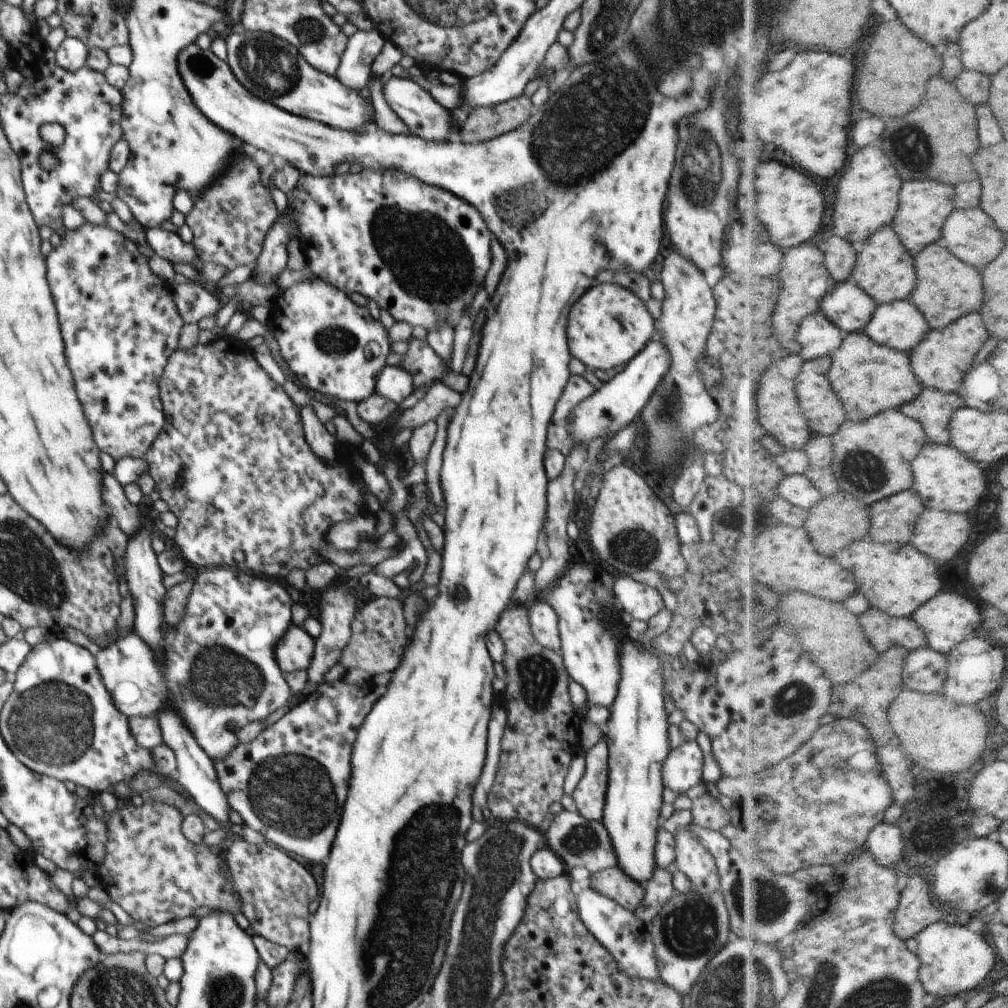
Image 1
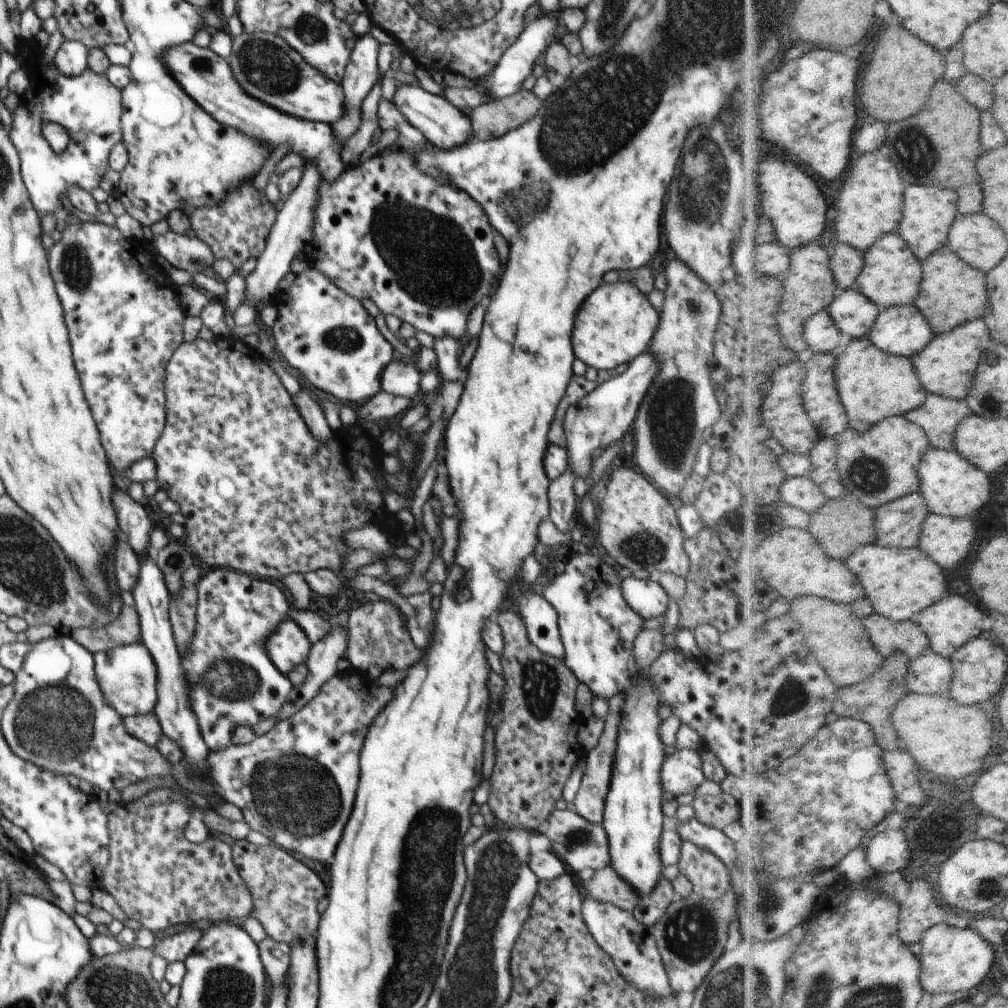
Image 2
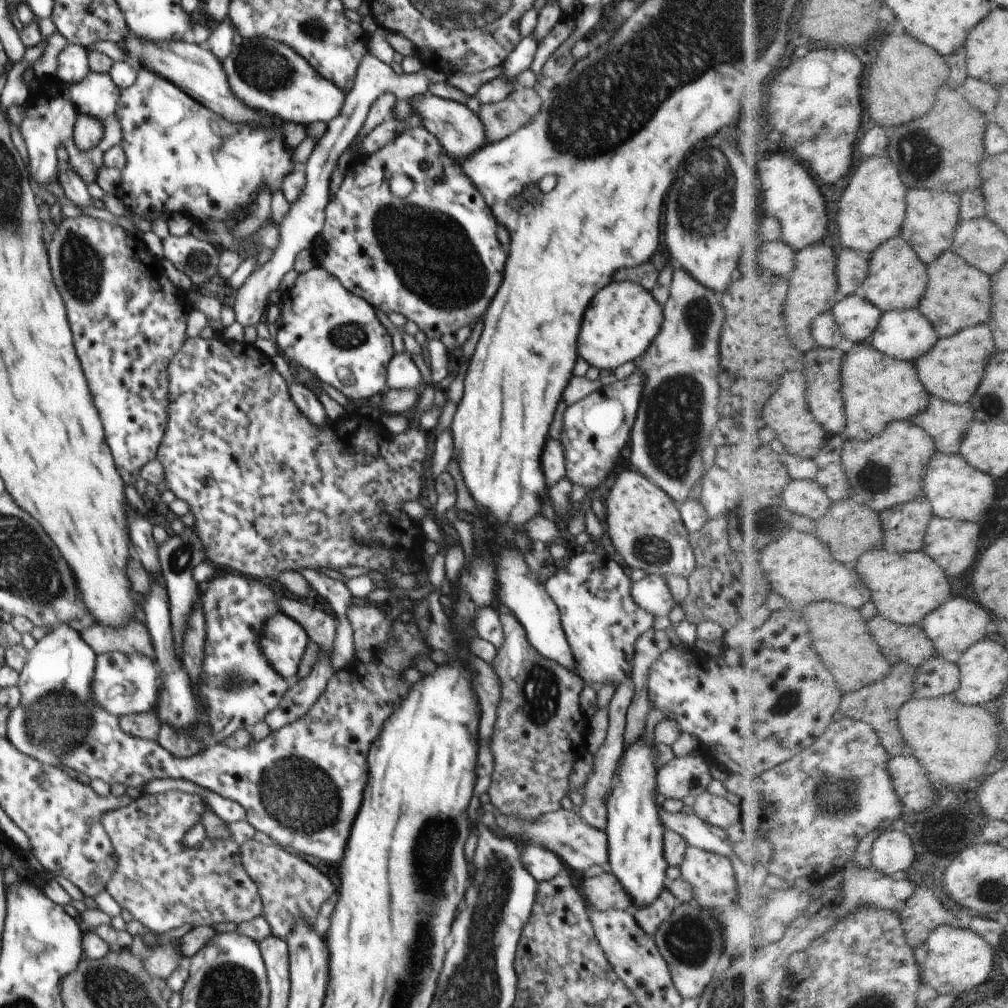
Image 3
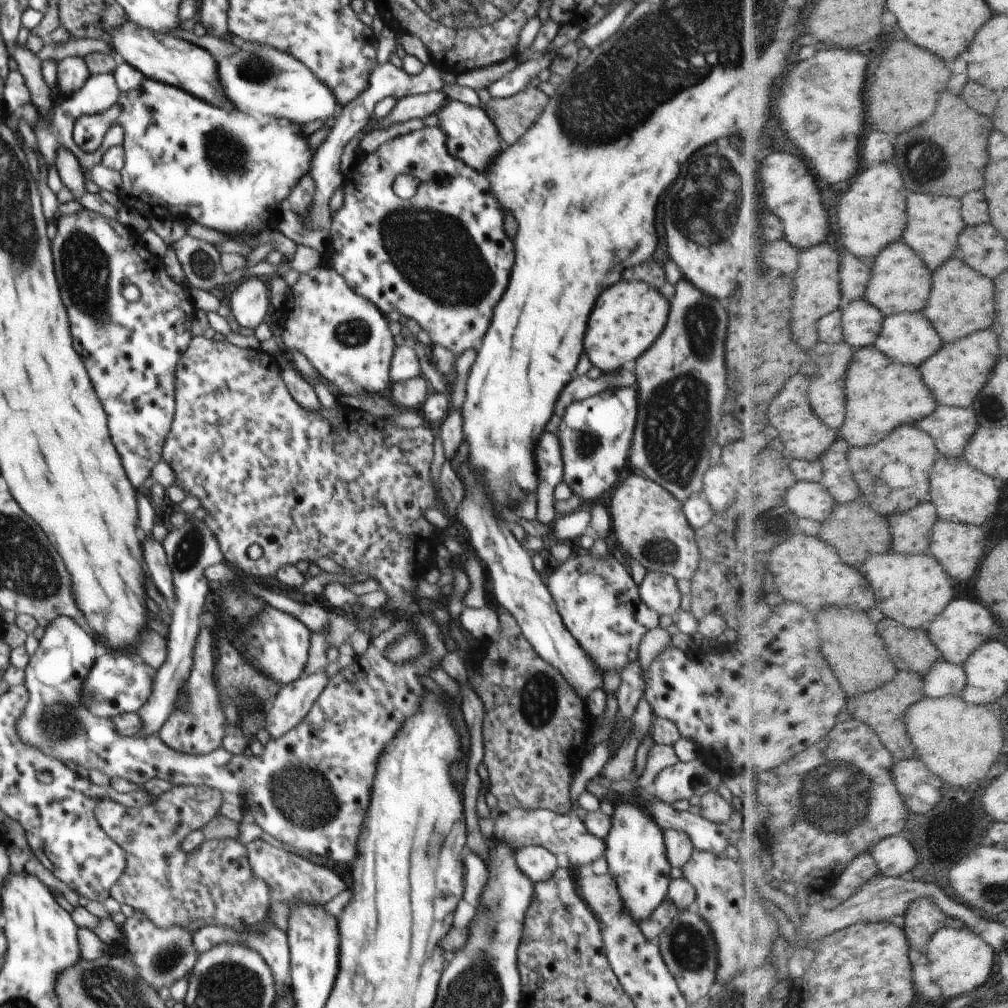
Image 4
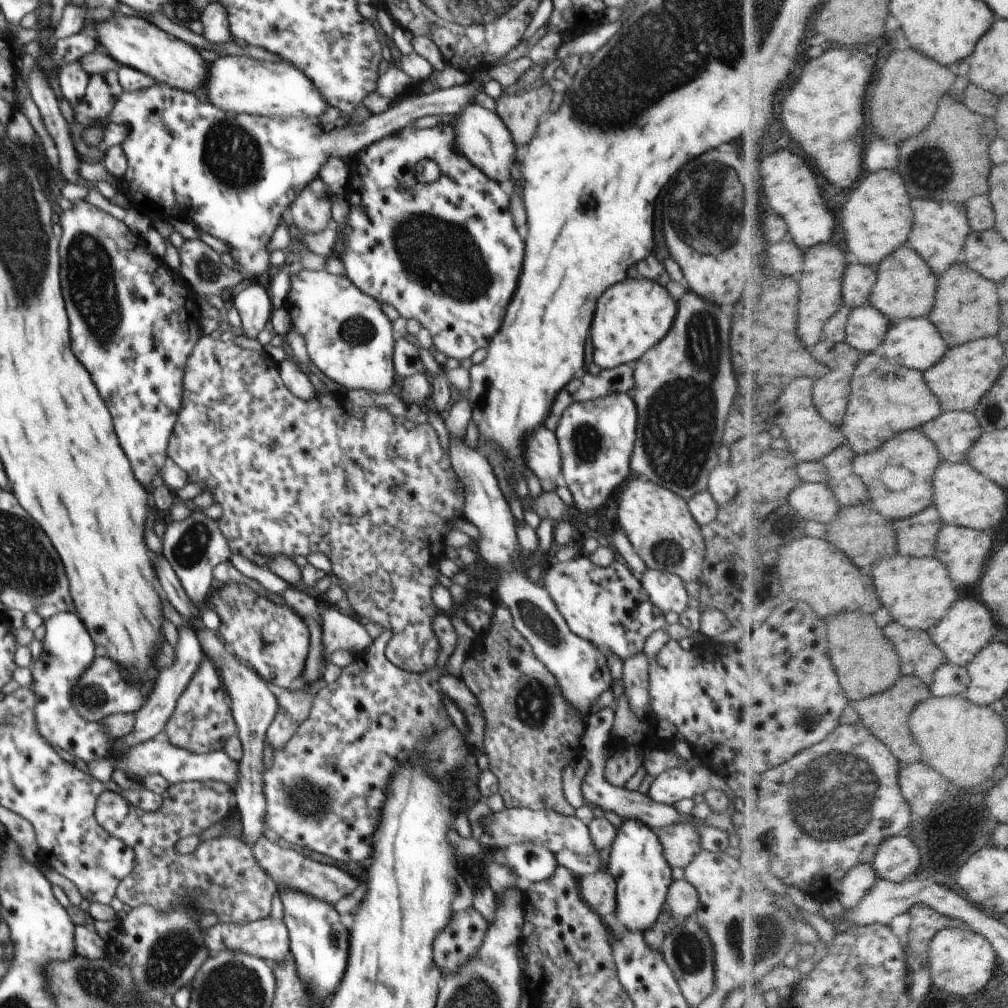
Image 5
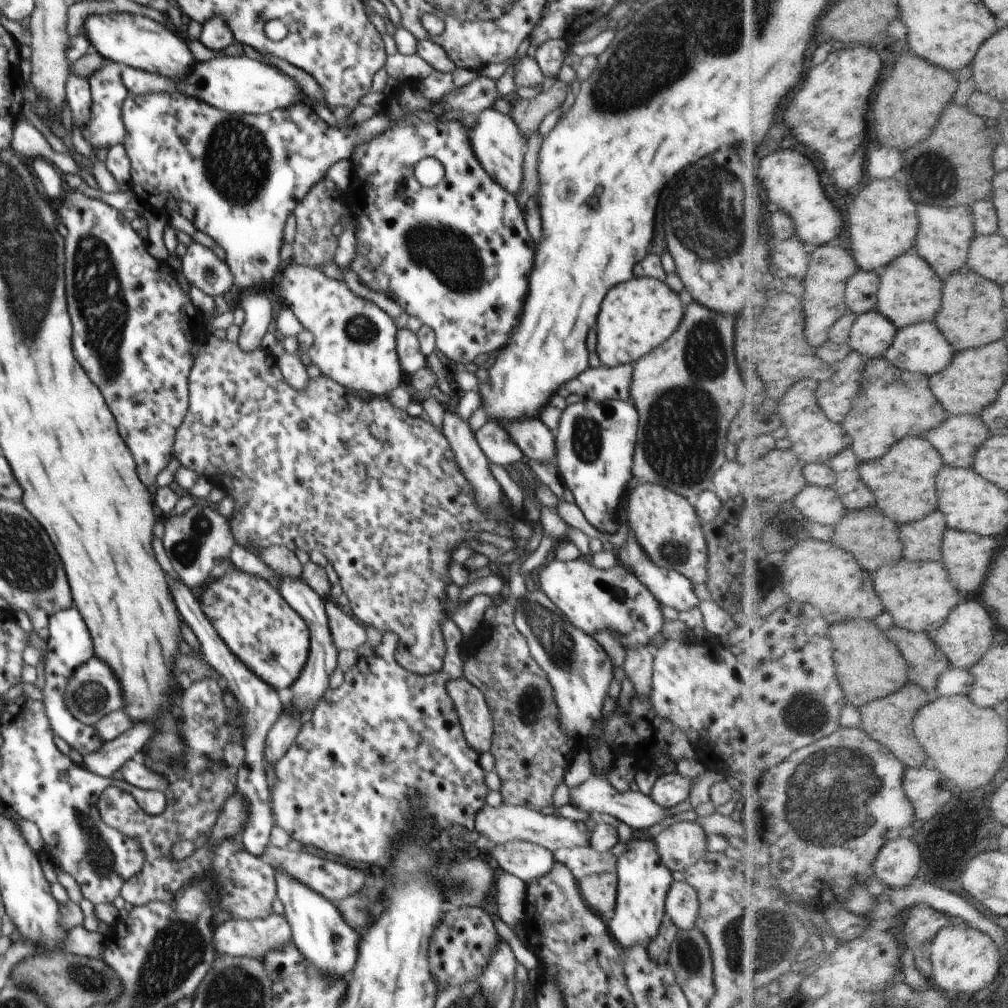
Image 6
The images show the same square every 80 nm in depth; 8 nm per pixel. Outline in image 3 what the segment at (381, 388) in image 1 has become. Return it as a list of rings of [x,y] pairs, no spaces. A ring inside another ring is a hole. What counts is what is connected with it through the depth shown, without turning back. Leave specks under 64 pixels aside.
[[[407,351],[395,354],[387,367],[387,387],[395,390],[421,390],[424,386],[411,354]]]

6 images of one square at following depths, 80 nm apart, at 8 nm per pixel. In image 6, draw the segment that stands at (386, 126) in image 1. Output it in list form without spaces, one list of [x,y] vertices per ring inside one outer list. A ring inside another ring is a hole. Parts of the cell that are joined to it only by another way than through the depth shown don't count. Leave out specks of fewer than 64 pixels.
[[[456,67],[451,73],[443,73],[439,70],[432,69],[432,72],[423,79],[420,80],[405,80],[404,82],[400,82],[396,84],[396,89],[393,89],[391,92],[388,92],[386,103],[387,103],[387,111],[388,116],[392,116],[392,121],[389,124],[389,127],[383,133],[377,134],[374,138],[371,138],[368,142],[364,144],[355,146],[355,149],[351,152],[350,158],[348,159],[353,165],[353,174],[358,175],[358,186],[354,186],[354,196],[356,196],[356,202],[354,206],[351,206],[349,210],[353,212],[354,224],[355,224],[355,238],[356,238],[356,258],[352,262],[351,270],[356,272],[358,276],[361,278],[362,282],[368,286],[368,288],[372,290],[378,290],[378,292],[384,292],[388,297],[395,300],[398,304],[400,304],[402,311],[406,310],[406,312],[410,316],[416,316],[416,318],[420,318],[423,324],[427,324],[434,330],[436,335],[436,348],[440,355],[448,362],[449,365],[453,364],[470,364],[473,363],[480,354],[490,354],[490,352],[494,352],[494,350],[503,349],[506,346],[506,342],[510,340],[510,334],[512,334],[512,330],[518,326],[518,322],[520,322],[520,308],[524,306],[524,300],[526,300],[526,296],[528,296],[528,274],[532,272],[532,266],[534,266],[534,252],[536,252],[537,244],[535,240],[531,237],[531,234],[528,232],[526,223],[525,223],[525,216],[524,212],[521,207],[518,205],[516,201],[516,197],[509,193],[503,186],[500,186],[500,183],[497,183],[495,179],[493,179],[487,172],[484,170],[484,167],[478,162],[478,159],[475,157],[473,153],[473,148],[471,142],[469,141],[469,128],[462,124],[459,120],[458,121],[444,121],[441,120],[440,117],[442,116],[443,110],[435,103],[438,103],[444,95],[452,92],[453,90],[459,89],[460,87],[466,86],[469,82],[476,80],[476,77],[480,76],[479,73],[472,69],[463,69],[460,67]],[[432,157],[436,160],[439,160],[442,163],[443,168],[446,170],[445,175],[442,177],[442,180],[435,184],[433,187],[425,187],[422,186],[415,177],[415,166],[422,160],[423,158]]]

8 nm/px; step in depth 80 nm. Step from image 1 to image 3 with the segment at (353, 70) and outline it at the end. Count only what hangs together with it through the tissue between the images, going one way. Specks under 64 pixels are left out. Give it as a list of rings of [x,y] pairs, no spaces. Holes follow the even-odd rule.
[[[370,50],[362,56],[362,60],[360,60],[360,64],[358,64],[358,68],[356,68],[356,74],[354,74],[354,86],[350,88],[350,92],[345,95],[345,100],[342,106],[342,110],[340,110],[339,116],[336,116],[332,121],[328,123],[328,131],[320,140],[317,142],[314,152],[310,154],[310,158],[308,158],[308,162],[306,162],[306,166],[303,166],[304,174],[306,176],[306,186],[304,186],[304,190],[302,190],[302,194],[300,194],[300,198],[296,200],[296,202],[292,202],[290,204],[289,212],[283,217],[279,226],[279,244],[278,246],[272,250],[273,255],[270,256],[270,260],[265,264],[258,266],[248,279],[236,290],[236,294],[234,294],[234,314],[236,315],[236,322],[242,325],[242,327],[252,326],[257,327],[257,325],[265,320],[267,308],[270,306],[269,297],[274,290],[278,290],[280,282],[284,278],[284,275],[289,271],[294,269],[294,263],[296,262],[296,256],[304,249],[308,249],[311,247],[311,243],[317,239],[318,234],[322,232],[322,226],[324,226],[324,220],[326,220],[326,214],[324,214],[324,210],[326,210],[326,204],[328,204],[328,200],[330,200],[330,178],[332,178],[332,172],[337,170],[338,158],[342,156],[345,150],[350,147],[351,143],[355,138],[358,137],[360,130],[362,130],[364,126],[364,122],[368,116],[368,112],[370,112],[370,107],[382,94],[392,93],[396,97],[396,99],[404,100],[414,98],[414,96],[420,96],[420,94],[429,93],[428,88],[432,86],[432,84],[438,83],[447,83],[447,75],[441,69],[437,68],[422,68],[419,72],[412,74],[396,74],[394,70],[388,64],[382,63]]]

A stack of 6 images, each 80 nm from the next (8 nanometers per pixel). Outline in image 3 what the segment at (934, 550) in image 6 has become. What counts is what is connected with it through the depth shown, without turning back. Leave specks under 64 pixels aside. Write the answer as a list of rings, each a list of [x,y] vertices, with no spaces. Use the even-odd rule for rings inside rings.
[[[928,496],[885,510],[882,516],[887,532],[886,549],[899,553],[926,550],[931,522],[936,516]]]

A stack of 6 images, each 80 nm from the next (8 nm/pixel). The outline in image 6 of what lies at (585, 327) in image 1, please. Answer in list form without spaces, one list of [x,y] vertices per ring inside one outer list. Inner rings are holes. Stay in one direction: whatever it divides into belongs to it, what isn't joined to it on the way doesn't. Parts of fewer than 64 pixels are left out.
[[[654,277],[632,278],[614,286],[598,314],[598,356],[606,366],[634,364],[639,358],[666,342],[682,322],[686,307],[680,295],[665,281]]]

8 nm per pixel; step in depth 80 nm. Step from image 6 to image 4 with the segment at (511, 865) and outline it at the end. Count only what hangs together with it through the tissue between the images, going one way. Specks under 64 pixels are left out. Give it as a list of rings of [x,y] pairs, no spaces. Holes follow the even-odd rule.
[[[527,845],[514,850],[514,860],[534,883],[549,880],[563,864],[552,852],[538,845]]]

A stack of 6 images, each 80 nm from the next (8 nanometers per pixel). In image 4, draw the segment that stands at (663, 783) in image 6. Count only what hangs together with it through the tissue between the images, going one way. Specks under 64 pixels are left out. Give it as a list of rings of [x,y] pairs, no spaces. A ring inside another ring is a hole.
[[[702,759],[691,762],[677,762],[656,776],[654,780],[654,796],[664,803],[674,802],[692,796],[702,797],[722,786],[723,775],[708,767]]]

